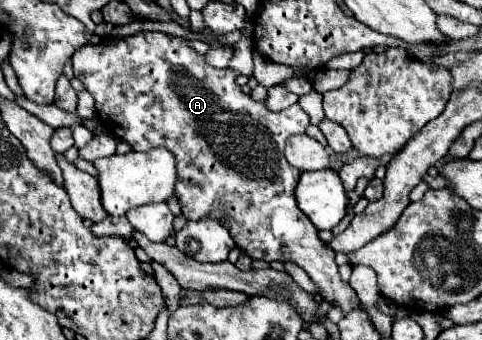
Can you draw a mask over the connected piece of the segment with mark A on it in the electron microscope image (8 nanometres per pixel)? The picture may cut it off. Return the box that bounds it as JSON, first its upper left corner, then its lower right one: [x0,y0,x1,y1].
[73,31,359,315]

